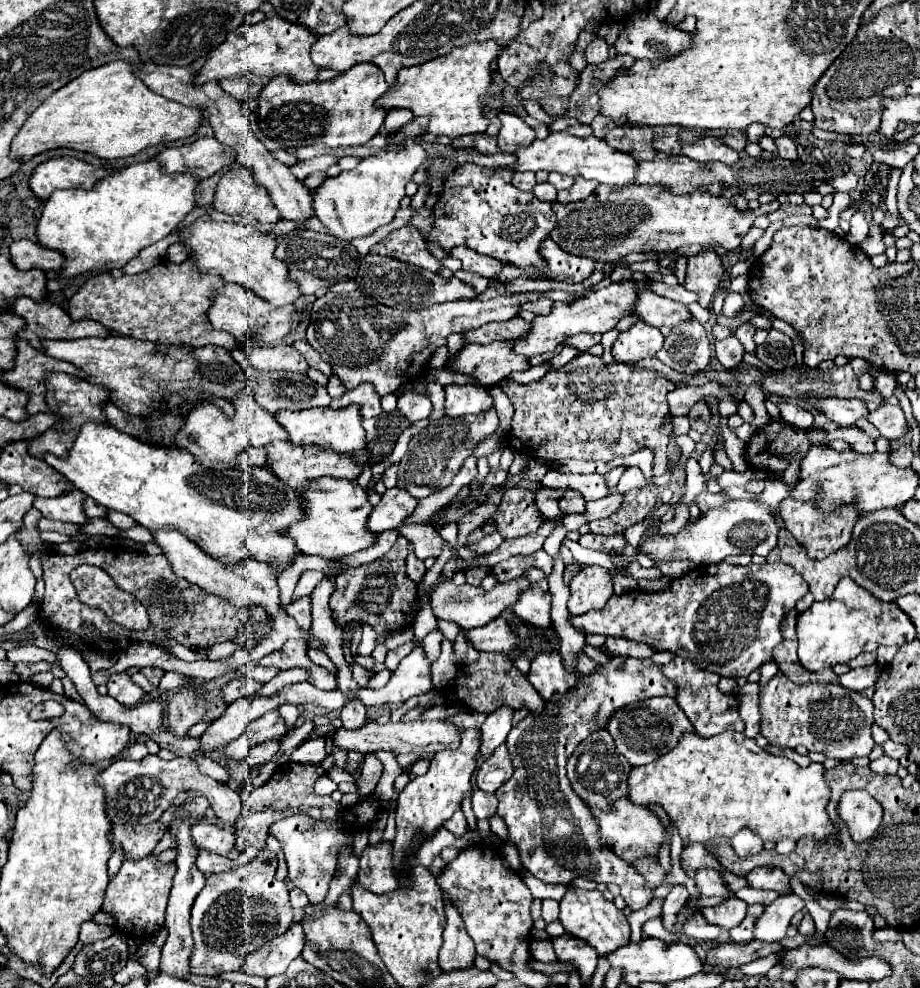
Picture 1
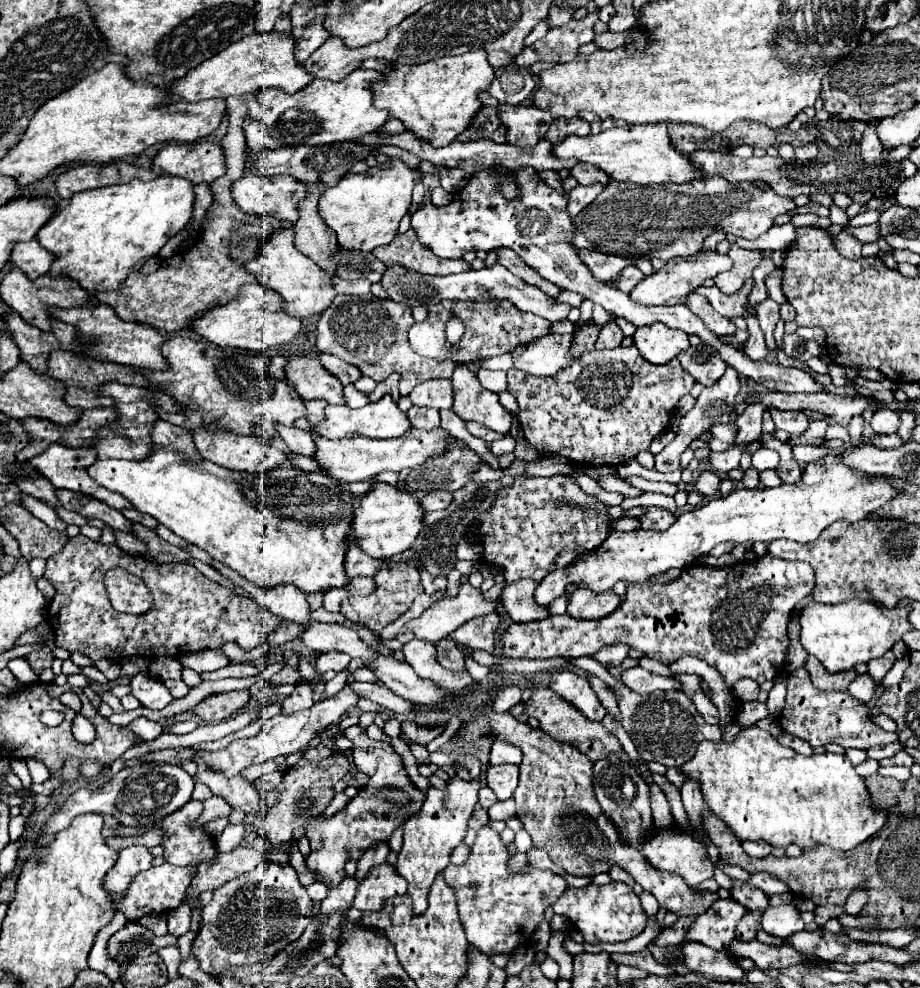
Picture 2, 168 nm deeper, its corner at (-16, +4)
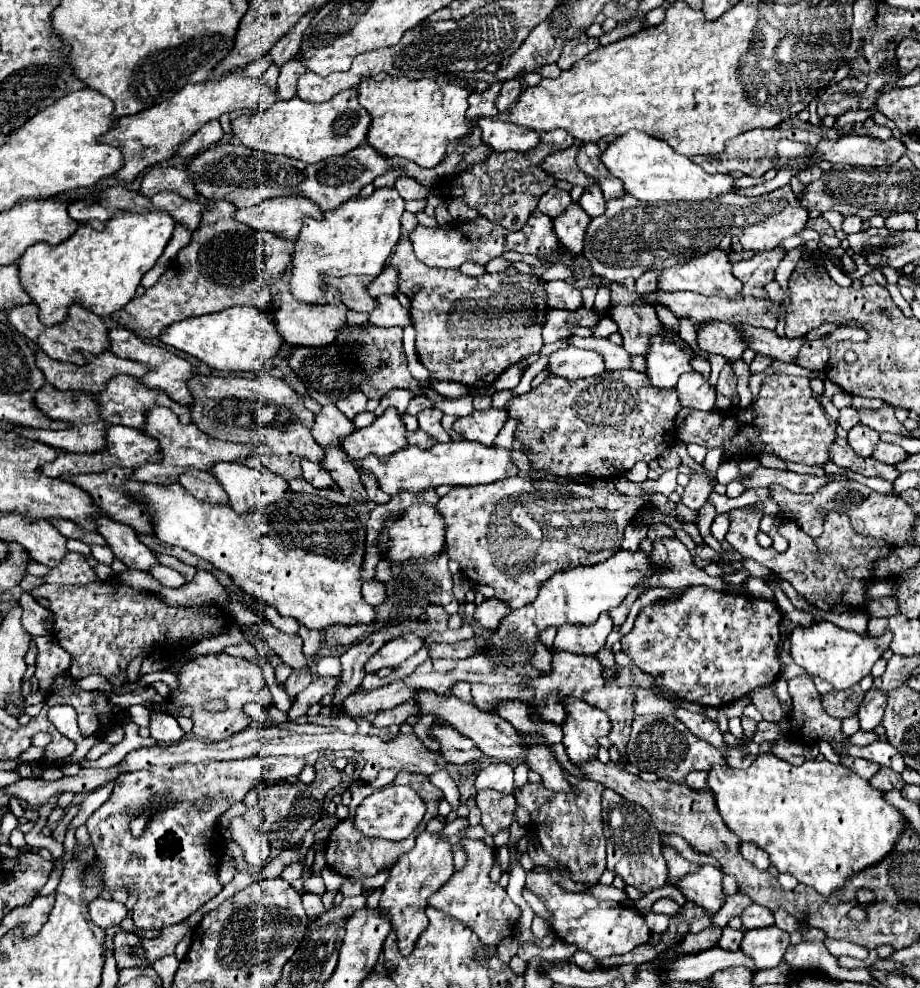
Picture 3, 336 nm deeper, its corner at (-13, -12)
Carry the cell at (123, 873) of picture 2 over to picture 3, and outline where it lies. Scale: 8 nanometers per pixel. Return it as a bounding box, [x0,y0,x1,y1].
[89,898,127,928]

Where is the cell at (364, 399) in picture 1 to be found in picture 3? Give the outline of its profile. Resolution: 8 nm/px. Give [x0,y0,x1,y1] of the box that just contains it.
[375,388,413,416]

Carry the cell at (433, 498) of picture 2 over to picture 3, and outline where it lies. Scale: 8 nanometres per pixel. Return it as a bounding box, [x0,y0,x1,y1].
[435,476,647,608]

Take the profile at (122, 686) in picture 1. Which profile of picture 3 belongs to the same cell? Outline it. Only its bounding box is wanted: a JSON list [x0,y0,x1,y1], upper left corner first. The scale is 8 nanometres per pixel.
[149,712,185,744]

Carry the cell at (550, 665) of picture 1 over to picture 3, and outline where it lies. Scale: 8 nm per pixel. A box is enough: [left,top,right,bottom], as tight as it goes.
[561,700,611,764]

